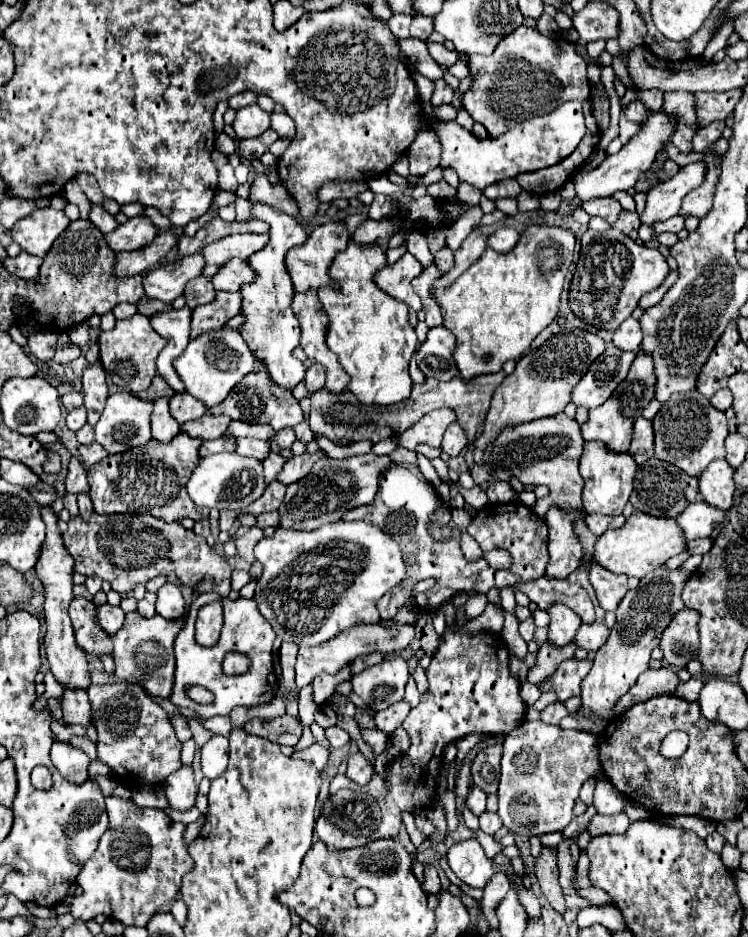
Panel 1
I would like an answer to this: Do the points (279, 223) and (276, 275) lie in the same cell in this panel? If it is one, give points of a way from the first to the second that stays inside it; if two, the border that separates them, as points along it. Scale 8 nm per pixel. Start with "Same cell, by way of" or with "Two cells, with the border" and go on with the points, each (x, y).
Same cell, by way of (280, 249)

